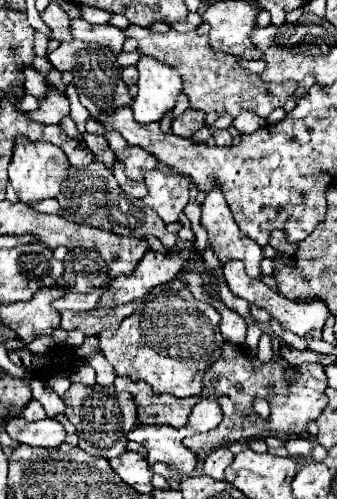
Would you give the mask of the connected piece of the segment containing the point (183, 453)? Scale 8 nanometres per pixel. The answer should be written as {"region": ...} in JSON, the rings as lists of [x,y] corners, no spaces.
{"region":[[[136,426],[134,432],[130,432],[130,440],[148,450],[150,464],[164,462],[180,474],[190,474],[198,466],[198,458],[182,444],[182,438],[182,432],[172,426]]]}

